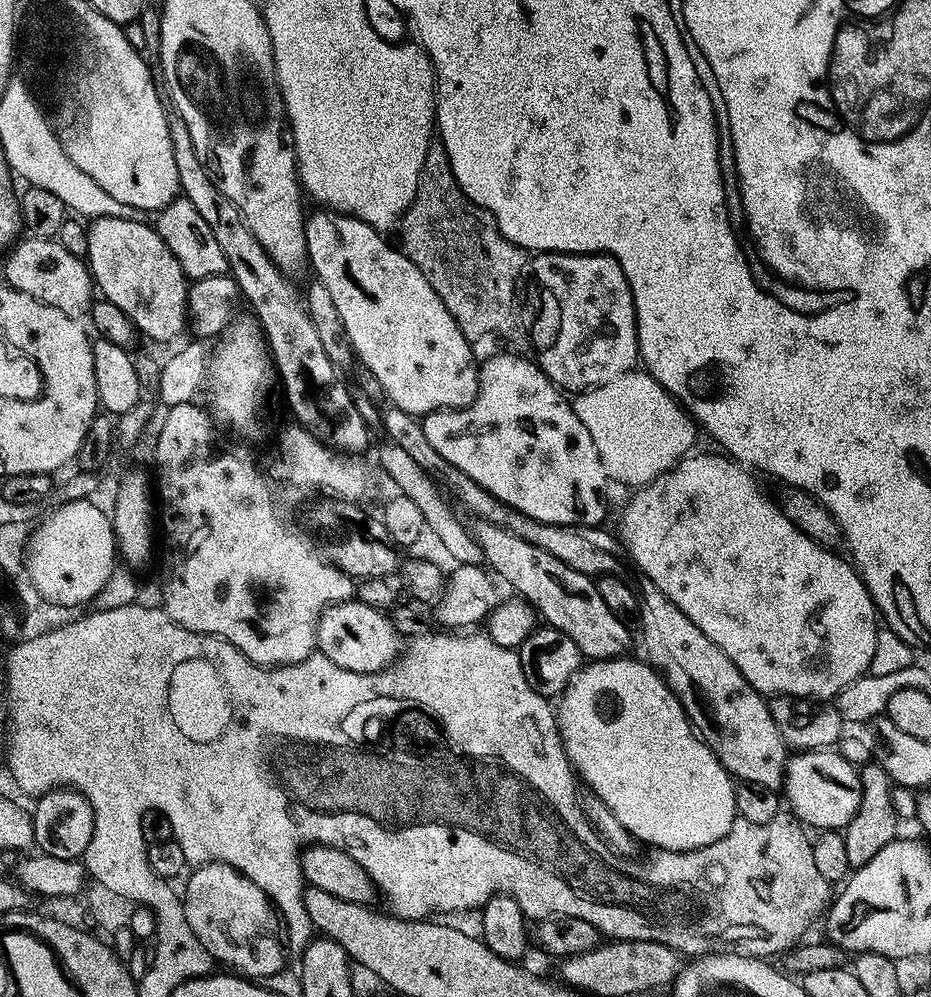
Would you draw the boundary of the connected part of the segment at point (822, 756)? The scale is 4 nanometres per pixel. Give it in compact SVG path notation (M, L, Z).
M836 750L796 752L787 757L784 765L782 796L785 801L788 799L791 815L801 825L815 830L843 830L854 818L860 801L857 765L848 762Z

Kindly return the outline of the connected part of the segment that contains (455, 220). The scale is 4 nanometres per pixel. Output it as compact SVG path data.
M432 139L426 150L426 162L418 178L418 186L413 202L398 221L400 228L399 247L405 256L422 270L426 282L434 286L434 294L442 298L446 310L456 319L458 327L464 331L469 341L476 342L479 336L501 336L512 340L516 336L516 316L512 313L512 295L518 292L520 271L526 259L525 249L510 241L501 234L494 218L485 208L480 208L458 186L450 158L439 139Z

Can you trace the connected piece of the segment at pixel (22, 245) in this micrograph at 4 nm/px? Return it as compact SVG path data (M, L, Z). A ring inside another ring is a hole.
M20 238L11 245L8 257L4 260L4 276L7 287L17 288L22 294L30 294L30 298L40 300L43 304L54 306L69 314L80 314L94 300L92 274L87 263L80 260L60 240Z

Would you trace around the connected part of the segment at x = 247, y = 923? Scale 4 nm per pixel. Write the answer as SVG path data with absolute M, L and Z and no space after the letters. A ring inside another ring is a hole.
M202 864L191 869L192 873L188 876L188 885L182 888L182 899L184 901L184 909L186 910L186 922L190 922L190 930L194 930L194 938L198 938L198 942L202 942L202 946L206 946L206 950L212 956L213 961L229 964L229 969L235 970L244 978L259 978L266 974L278 974L278 970L285 967L284 952L285 945L282 943L282 932L278 927L278 913L272 906L272 901L268 899L268 895L258 886L254 886L254 882L250 882L250 878L246 878L238 870L234 870L229 864Z

